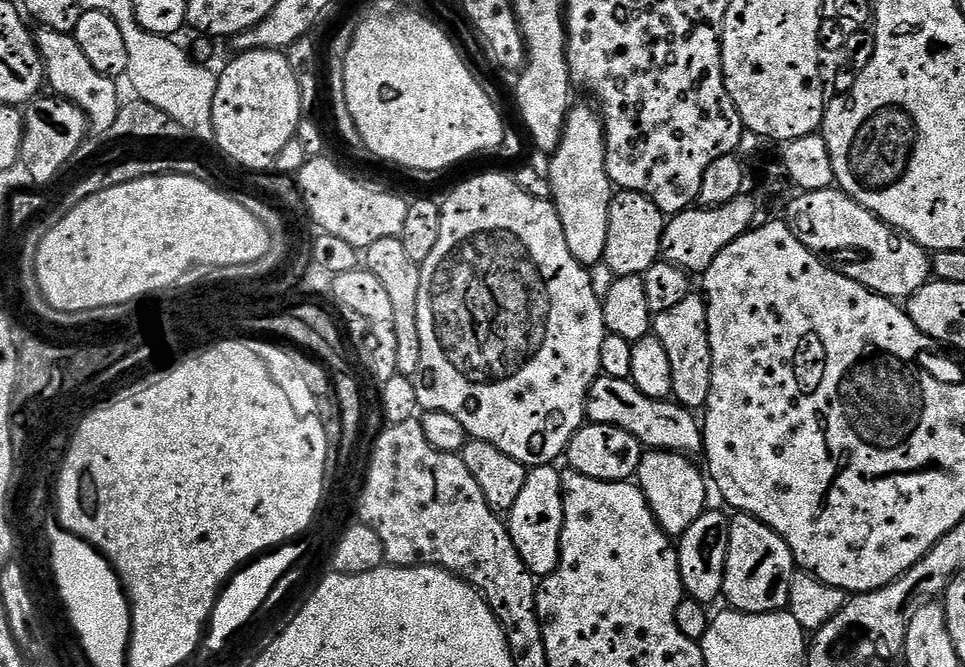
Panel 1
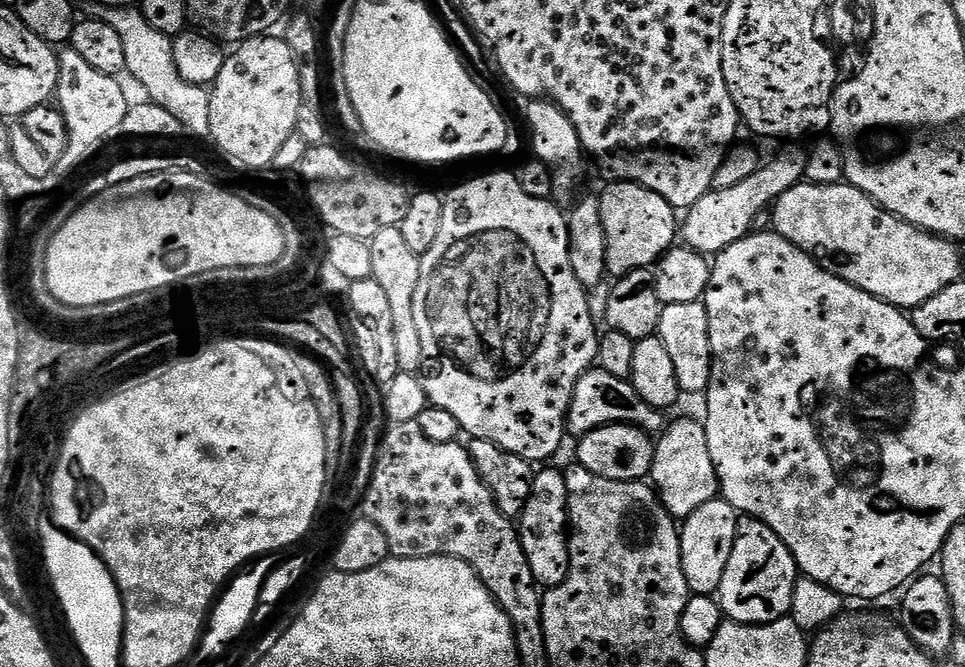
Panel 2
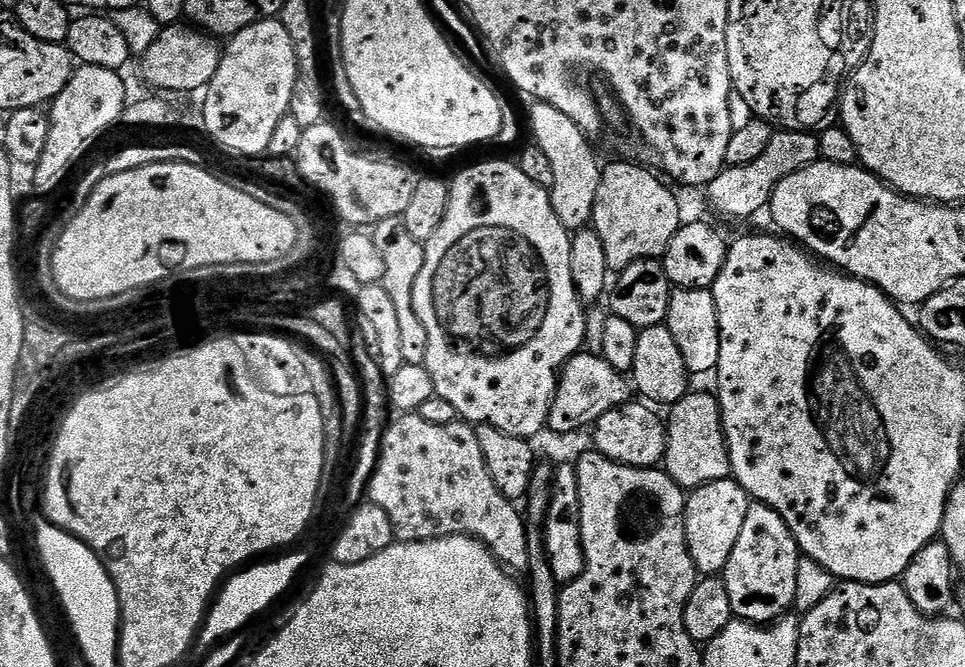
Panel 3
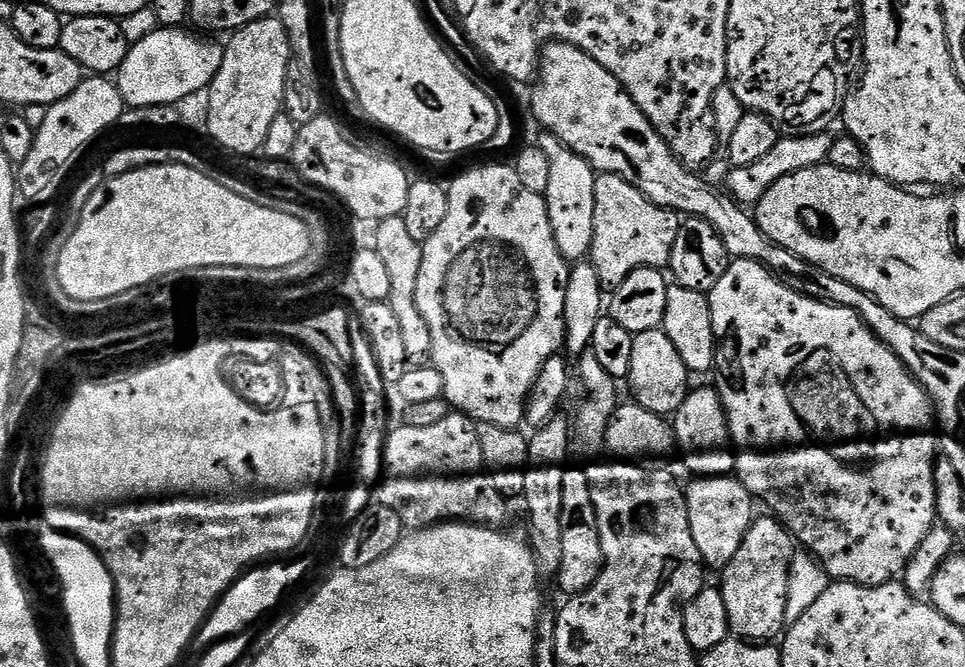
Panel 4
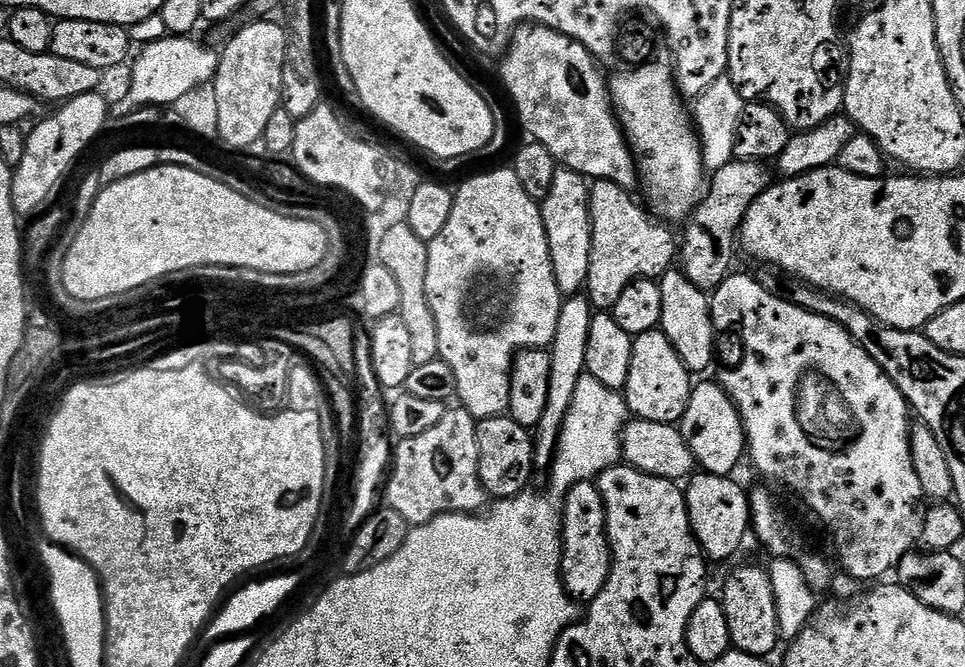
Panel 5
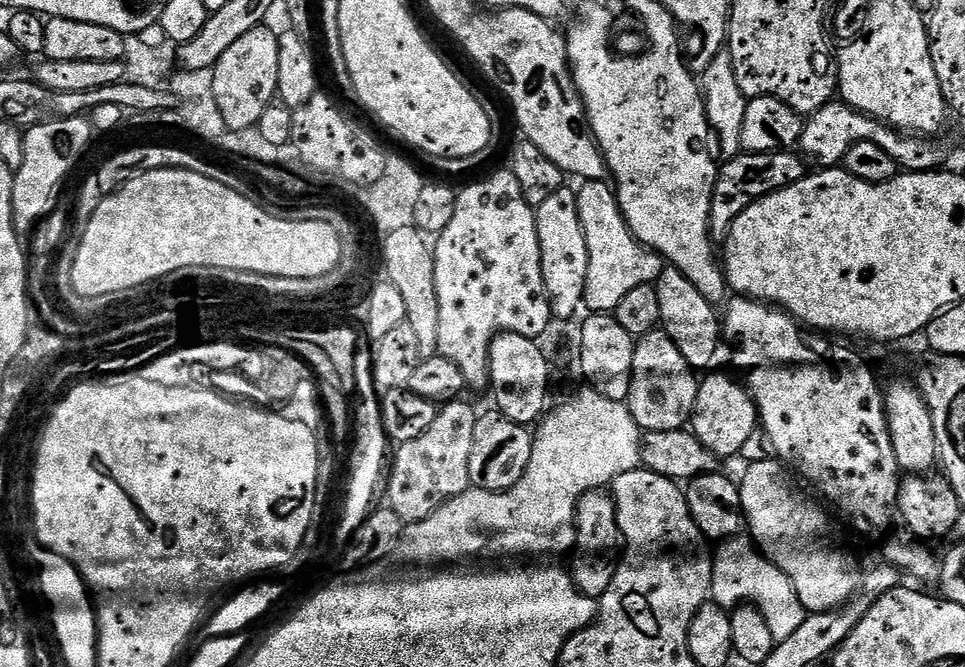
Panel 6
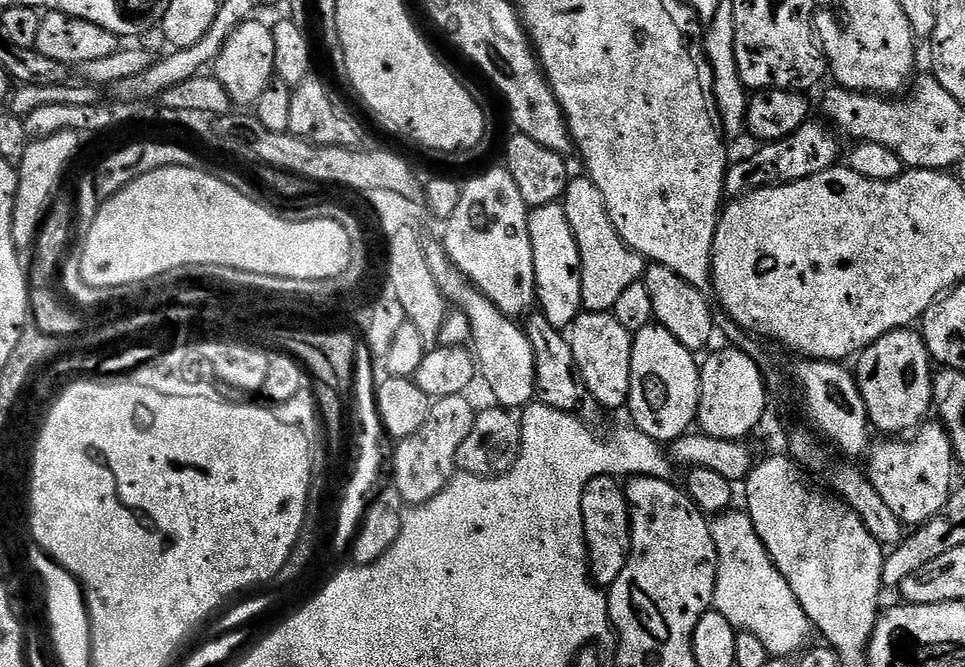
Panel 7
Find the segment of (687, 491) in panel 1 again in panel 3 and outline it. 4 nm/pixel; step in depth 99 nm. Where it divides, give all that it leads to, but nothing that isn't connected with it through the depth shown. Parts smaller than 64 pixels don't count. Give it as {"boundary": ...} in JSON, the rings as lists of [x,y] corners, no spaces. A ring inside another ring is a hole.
{"boundary":[[[689,394],[676,404],[671,405],[669,416],[666,416],[666,431],[668,433],[668,448],[662,461],[663,471],[678,485],[681,490],[693,490],[703,487],[715,480],[727,480],[730,476],[728,466],[728,450],[724,443],[724,429],[720,426],[720,406],[715,395],[695,396]]]}

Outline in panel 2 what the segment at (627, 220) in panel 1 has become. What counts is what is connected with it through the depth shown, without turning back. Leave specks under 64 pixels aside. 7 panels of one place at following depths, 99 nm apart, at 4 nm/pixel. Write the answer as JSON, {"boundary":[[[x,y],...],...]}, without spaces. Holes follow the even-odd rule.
{"boundary":[[[622,180],[612,182],[604,193],[599,193],[598,199],[602,214],[602,230],[606,234],[606,266],[609,277],[619,278],[634,270],[651,269],[677,243],[678,212],[670,202],[666,202],[666,198],[662,198],[662,194],[654,194],[654,190],[634,184],[631,180]]]}

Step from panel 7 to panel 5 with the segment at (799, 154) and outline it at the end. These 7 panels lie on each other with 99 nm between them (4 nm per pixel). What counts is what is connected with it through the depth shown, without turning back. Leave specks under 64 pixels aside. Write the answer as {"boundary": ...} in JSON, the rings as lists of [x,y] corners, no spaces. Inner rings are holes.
{"boundary":[[[732,159],[728,165],[711,173],[700,203],[697,204],[683,225],[683,228],[685,227],[684,236],[682,232],[682,243],[678,248],[678,256],[682,261],[682,271],[686,274],[686,278],[690,278],[690,282],[694,282],[694,286],[705,290],[714,290],[723,282],[724,277],[733,271],[732,255],[738,252],[738,229],[740,223],[744,221],[746,210],[750,210],[753,202],[774,183],[774,177],[768,168],[771,167],[762,160]]]}

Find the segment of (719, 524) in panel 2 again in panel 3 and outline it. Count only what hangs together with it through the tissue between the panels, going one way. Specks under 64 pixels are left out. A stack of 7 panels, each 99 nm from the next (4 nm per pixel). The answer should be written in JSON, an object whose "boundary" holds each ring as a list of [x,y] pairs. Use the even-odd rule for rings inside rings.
{"boundary":[[[730,478],[704,484],[687,495],[684,501],[684,533],[688,553],[701,577],[723,573],[726,562],[730,562],[730,554],[734,554],[738,534],[742,534],[742,522],[746,522],[749,507],[749,497]]]}

